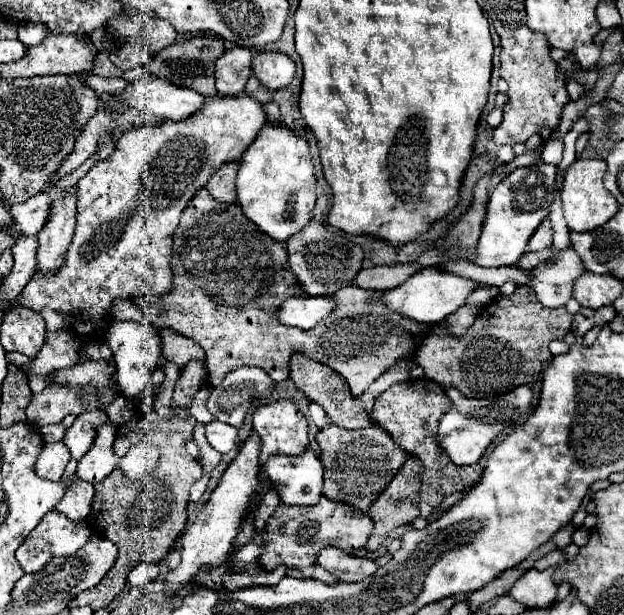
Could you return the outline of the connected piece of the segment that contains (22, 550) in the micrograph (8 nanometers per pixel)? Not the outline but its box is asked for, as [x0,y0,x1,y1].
[16,510,92,574]

